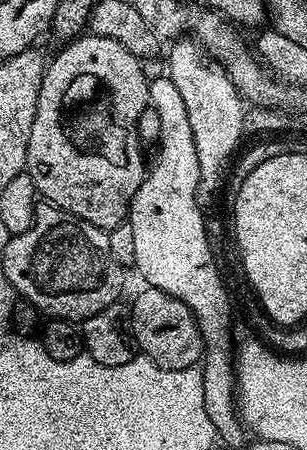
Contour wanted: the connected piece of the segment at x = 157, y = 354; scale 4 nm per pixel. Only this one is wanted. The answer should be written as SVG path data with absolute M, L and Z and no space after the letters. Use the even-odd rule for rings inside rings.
M142 287L142 292L134 298L133 304L129 308L129 326L133 330L133 343L148 358L153 360L161 368L167 370L183 370L194 367L202 359L203 341L201 331L197 325L197 319L193 317L193 312L179 298L167 294L158 288Z

